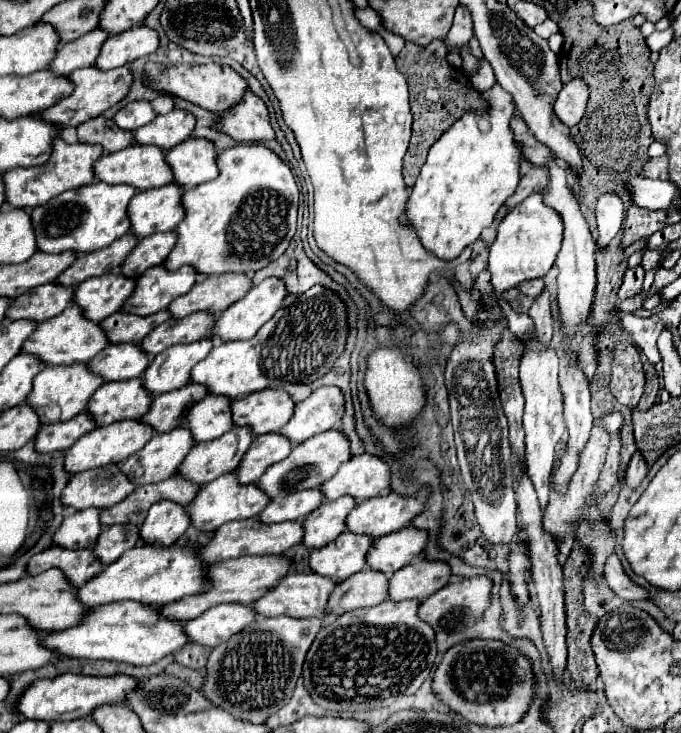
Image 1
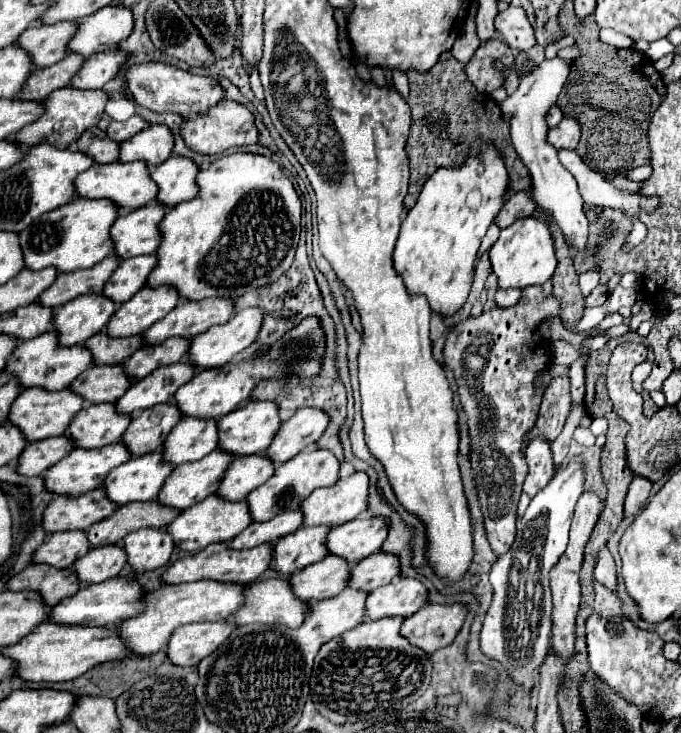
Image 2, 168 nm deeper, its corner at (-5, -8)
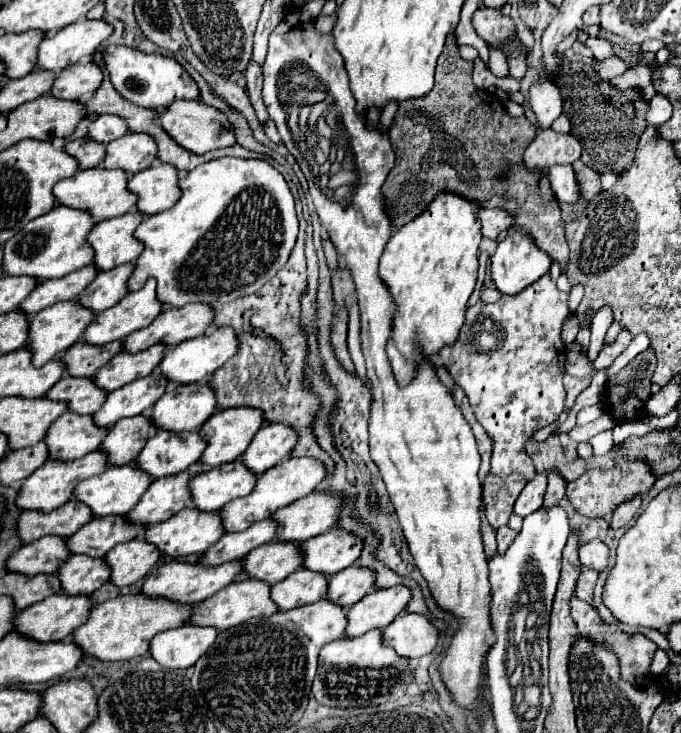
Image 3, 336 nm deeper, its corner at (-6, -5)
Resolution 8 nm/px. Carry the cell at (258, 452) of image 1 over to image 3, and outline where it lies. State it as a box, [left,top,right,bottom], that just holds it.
[190,460,256,512]

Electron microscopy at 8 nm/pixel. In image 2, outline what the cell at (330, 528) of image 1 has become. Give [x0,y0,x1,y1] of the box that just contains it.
[271,525,329,577]

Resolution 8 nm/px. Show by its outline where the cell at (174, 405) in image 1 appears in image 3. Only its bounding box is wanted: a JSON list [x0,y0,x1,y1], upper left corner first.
[100,416,156,464]

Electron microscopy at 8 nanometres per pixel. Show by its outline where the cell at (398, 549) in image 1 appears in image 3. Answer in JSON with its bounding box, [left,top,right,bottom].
[326,566,374,608]

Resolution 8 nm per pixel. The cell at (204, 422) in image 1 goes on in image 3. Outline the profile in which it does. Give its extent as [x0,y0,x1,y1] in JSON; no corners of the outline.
[136,432,206,478]

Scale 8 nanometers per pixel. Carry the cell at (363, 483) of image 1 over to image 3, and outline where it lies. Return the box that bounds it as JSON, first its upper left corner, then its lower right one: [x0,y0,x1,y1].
[272,492,342,544]

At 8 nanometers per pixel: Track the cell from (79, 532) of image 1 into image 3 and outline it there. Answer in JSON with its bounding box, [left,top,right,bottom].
[6,536,70,576]

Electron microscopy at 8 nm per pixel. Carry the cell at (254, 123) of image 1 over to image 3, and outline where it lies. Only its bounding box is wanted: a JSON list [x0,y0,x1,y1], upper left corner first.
[156,102,236,154]

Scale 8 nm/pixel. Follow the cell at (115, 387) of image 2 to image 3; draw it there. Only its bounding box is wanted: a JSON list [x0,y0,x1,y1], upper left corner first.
[46,378,106,414]

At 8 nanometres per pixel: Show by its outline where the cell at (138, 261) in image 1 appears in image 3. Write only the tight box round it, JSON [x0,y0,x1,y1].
[76,264,134,312]

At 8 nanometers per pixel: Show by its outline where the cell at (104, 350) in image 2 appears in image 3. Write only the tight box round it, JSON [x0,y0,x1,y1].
[62,342,122,378]

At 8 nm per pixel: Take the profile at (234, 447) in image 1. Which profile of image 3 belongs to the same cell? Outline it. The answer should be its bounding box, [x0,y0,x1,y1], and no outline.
[124,470,192,526]

